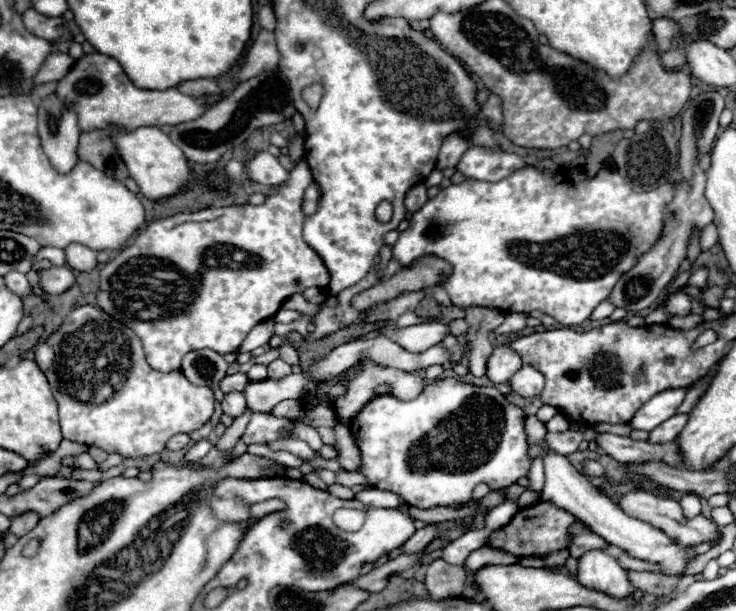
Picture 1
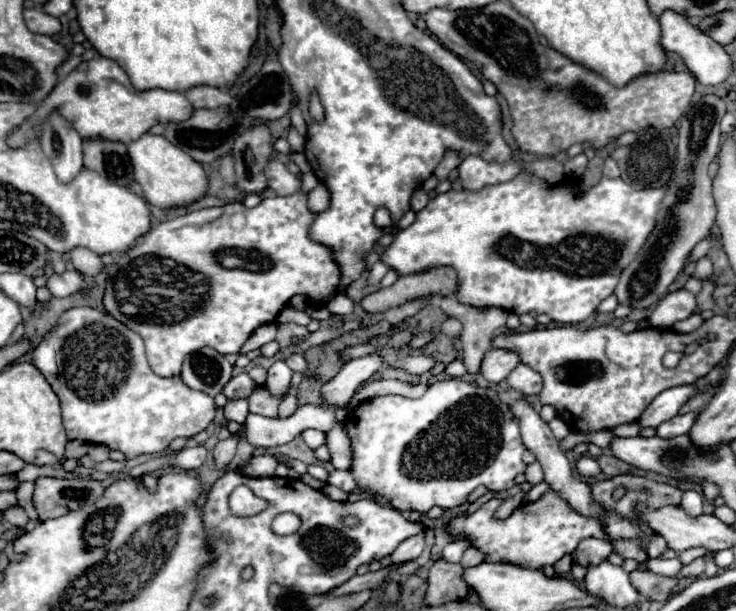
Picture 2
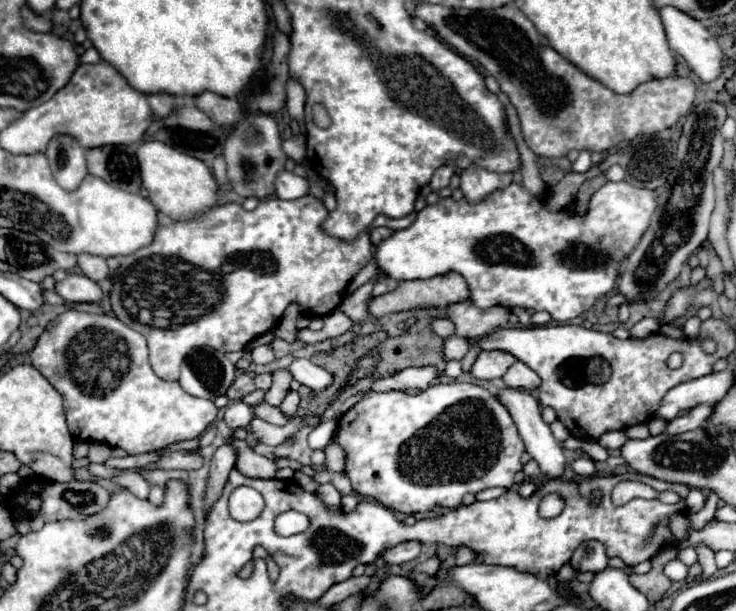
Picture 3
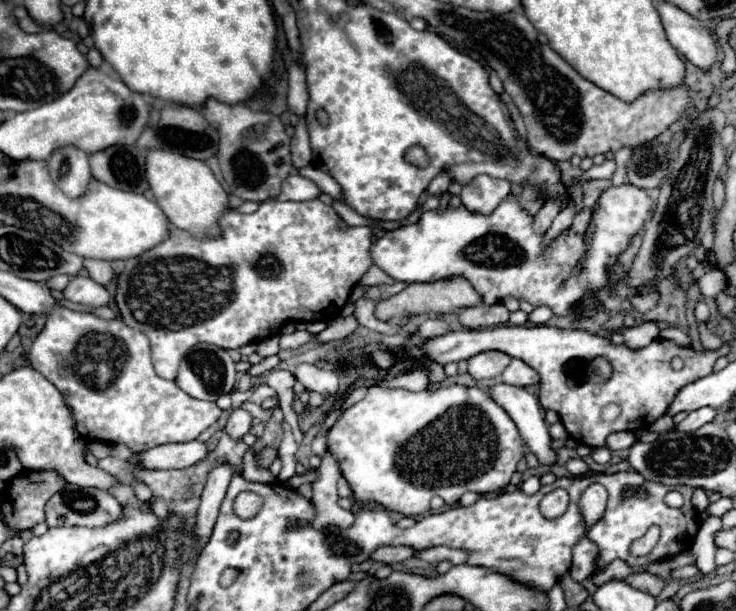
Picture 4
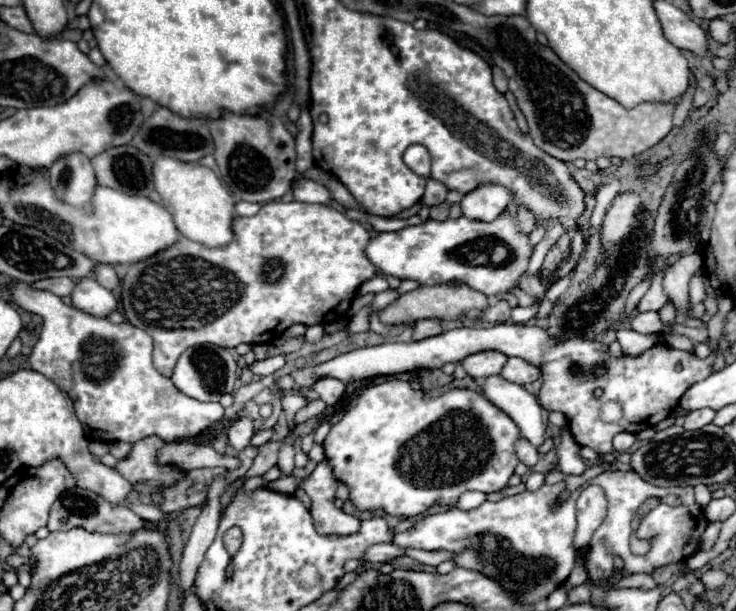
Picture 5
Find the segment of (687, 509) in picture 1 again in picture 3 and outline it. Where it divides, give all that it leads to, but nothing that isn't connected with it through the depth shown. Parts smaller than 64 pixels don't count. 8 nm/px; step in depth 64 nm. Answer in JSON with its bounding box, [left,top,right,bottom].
[686,488,706,514]

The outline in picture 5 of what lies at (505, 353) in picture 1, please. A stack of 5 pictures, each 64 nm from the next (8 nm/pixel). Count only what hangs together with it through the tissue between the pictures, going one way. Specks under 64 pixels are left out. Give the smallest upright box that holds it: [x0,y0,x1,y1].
[462,350,508,380]

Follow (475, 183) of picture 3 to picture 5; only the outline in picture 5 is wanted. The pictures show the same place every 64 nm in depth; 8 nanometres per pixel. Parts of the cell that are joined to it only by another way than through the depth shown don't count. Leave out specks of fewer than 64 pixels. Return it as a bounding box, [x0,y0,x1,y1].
[460,184,510,222]

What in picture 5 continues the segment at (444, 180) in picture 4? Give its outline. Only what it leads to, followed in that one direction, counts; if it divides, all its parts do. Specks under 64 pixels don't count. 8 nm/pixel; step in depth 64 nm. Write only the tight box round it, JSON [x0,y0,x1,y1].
[422,178,448,206]

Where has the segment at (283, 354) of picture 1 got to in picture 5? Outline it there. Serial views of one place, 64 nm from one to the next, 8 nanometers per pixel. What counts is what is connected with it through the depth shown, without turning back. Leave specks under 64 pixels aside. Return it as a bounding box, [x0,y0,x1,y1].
[314,378,346,406]

